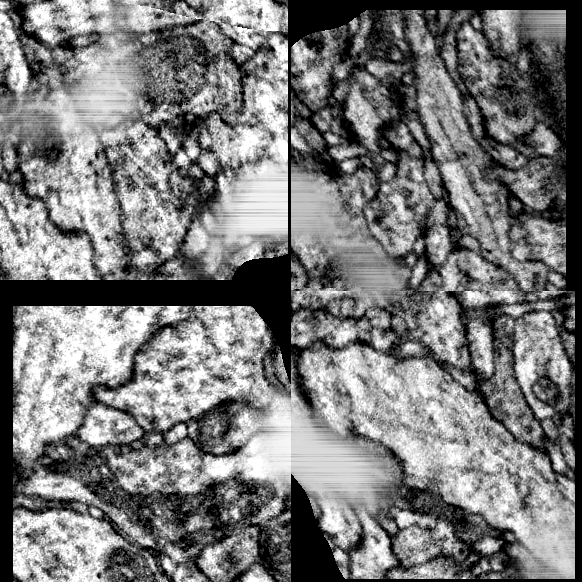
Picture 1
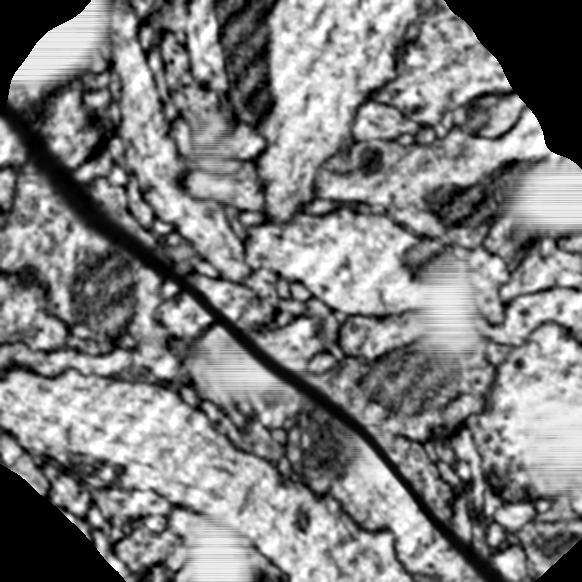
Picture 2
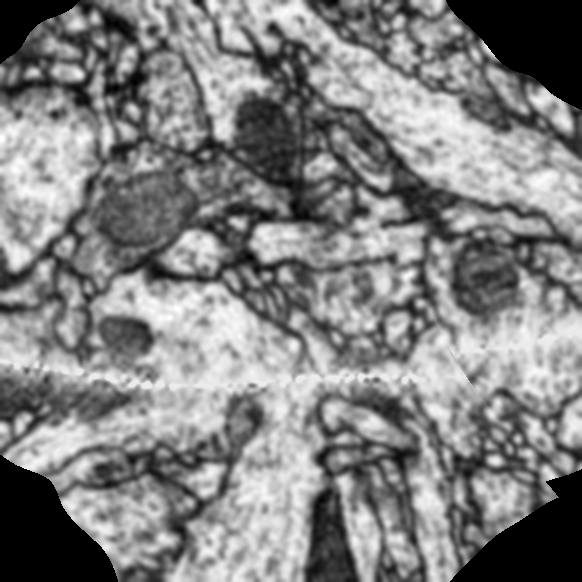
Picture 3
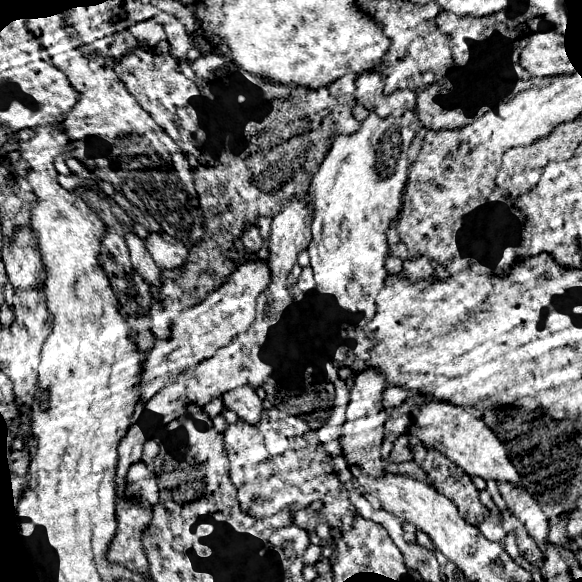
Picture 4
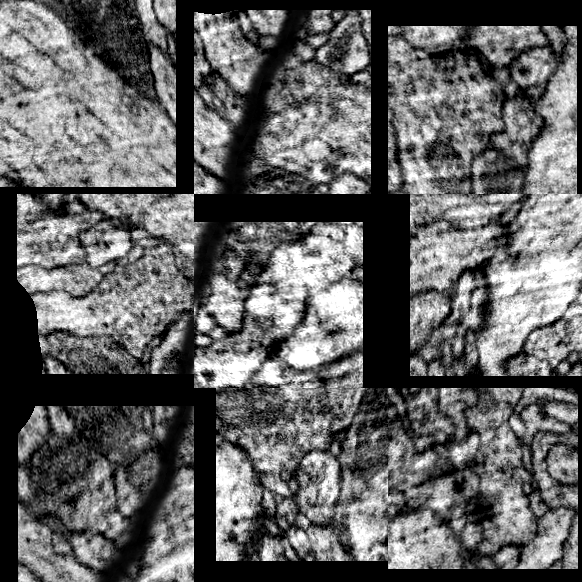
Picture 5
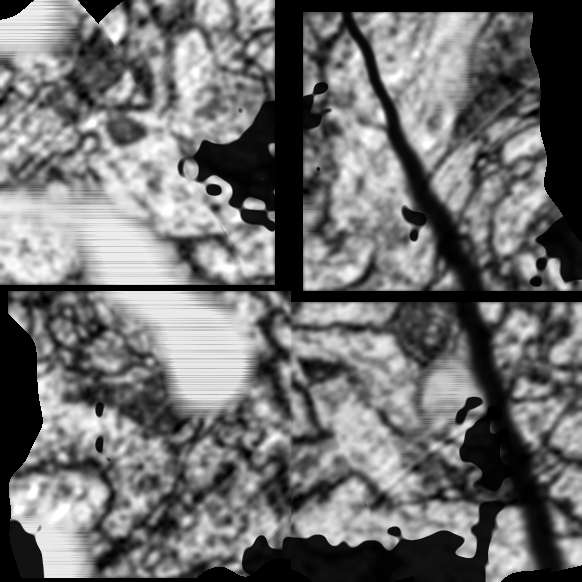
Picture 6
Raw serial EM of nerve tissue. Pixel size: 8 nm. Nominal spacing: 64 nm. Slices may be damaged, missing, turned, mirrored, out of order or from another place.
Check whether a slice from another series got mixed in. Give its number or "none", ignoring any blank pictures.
none

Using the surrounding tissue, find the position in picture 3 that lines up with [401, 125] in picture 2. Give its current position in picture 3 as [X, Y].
[185, 475]

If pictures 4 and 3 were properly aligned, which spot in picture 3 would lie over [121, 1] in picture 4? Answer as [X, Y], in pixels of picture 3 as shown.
[115, 24]

